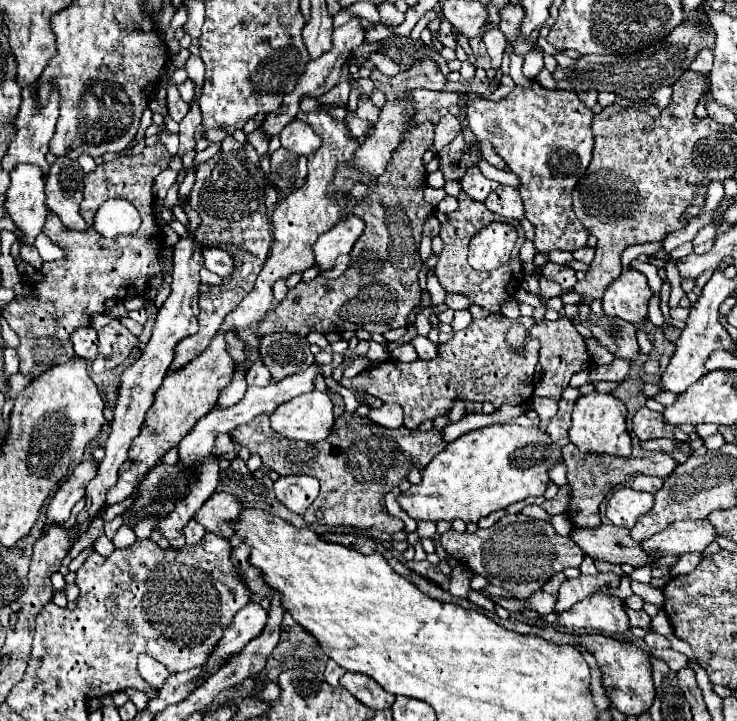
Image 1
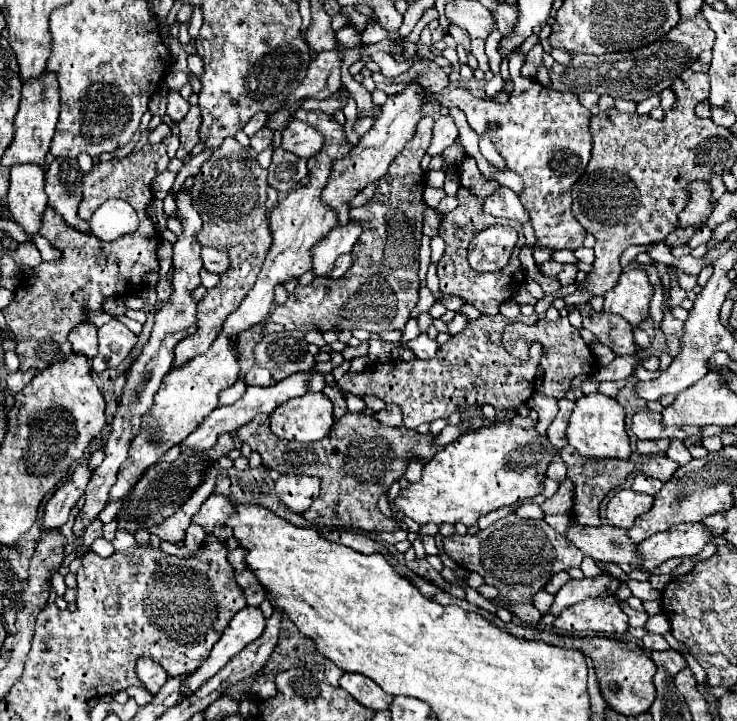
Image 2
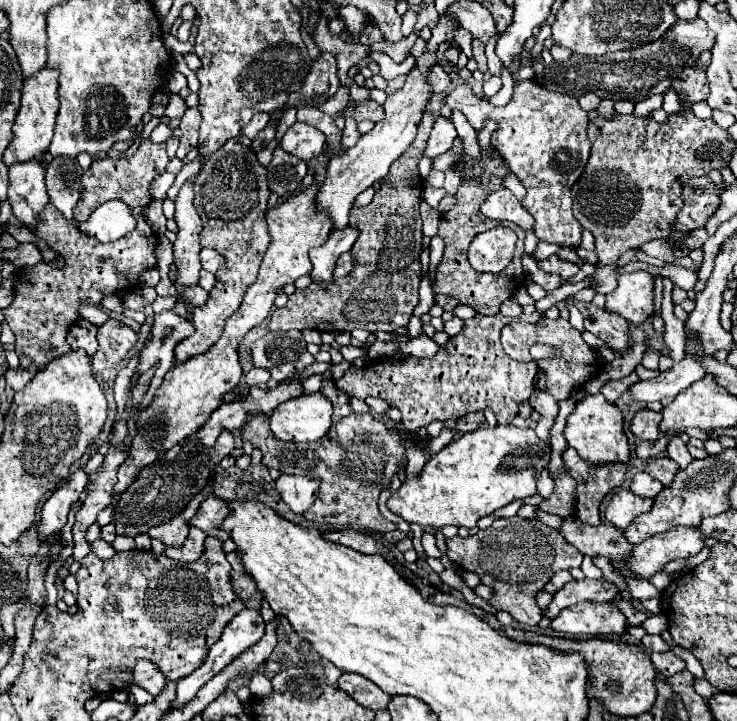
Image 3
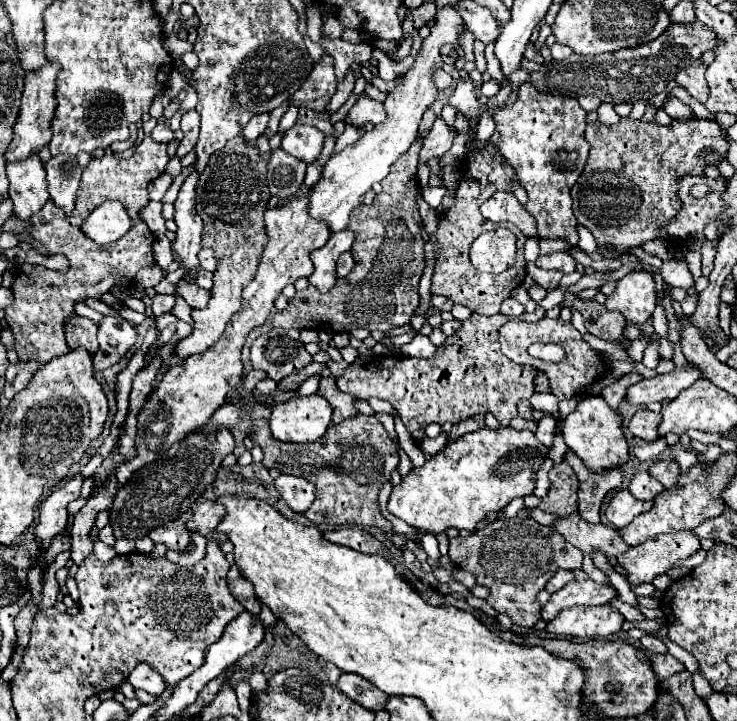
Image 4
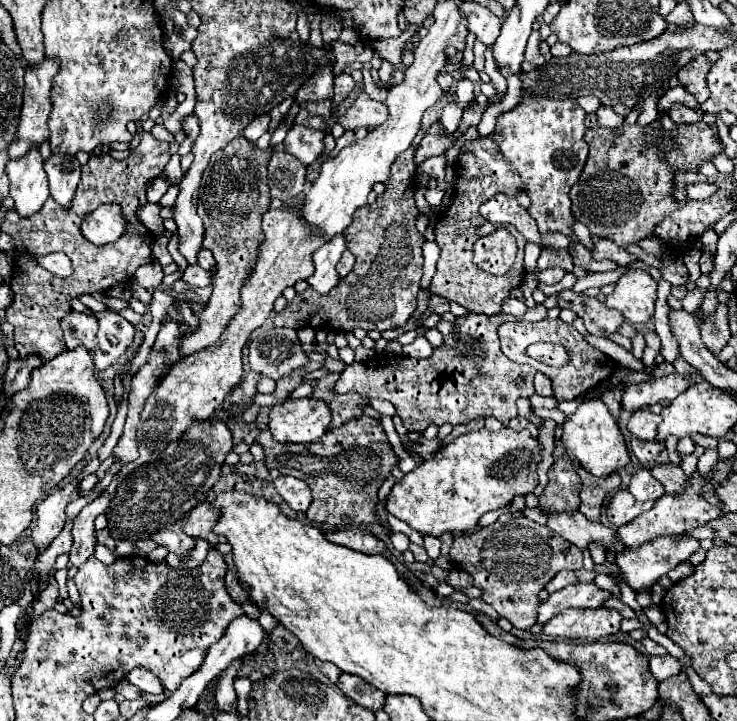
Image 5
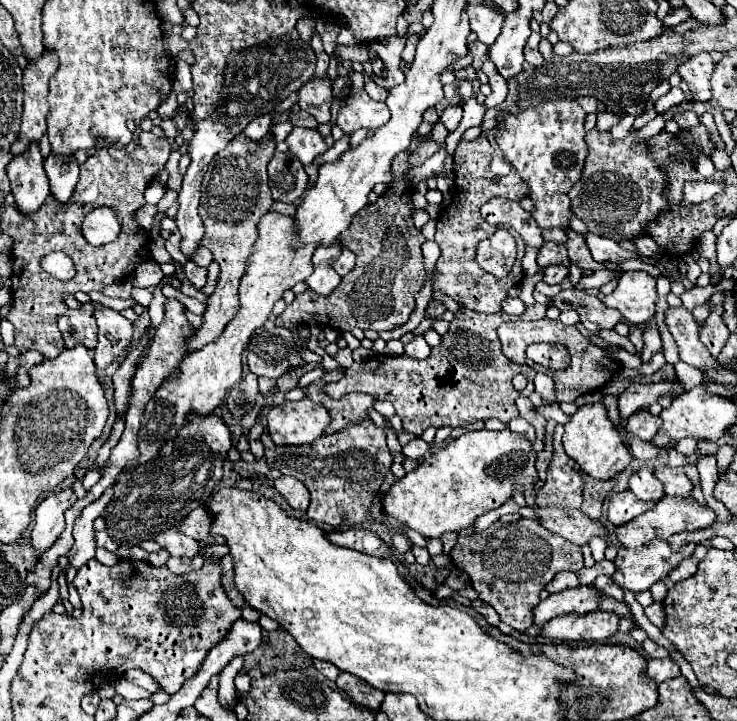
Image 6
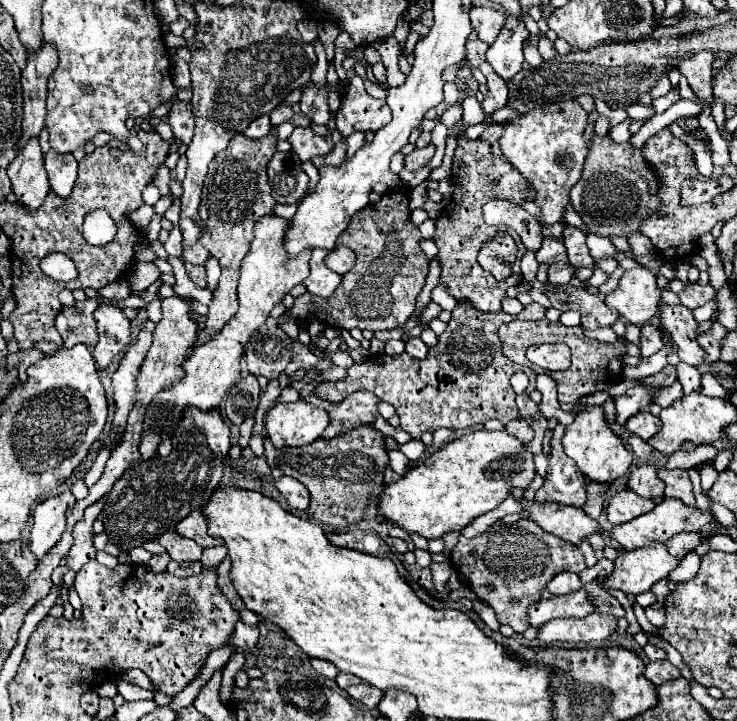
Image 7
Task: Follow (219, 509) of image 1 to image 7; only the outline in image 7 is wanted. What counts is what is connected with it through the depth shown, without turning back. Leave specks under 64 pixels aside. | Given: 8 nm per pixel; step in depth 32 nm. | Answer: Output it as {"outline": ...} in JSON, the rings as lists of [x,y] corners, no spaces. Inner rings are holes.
{"outline":[[[194,510],[190,516],[186,516],[186,518],[176,526],[176,532],[182,534],[182,536],[186,536],[186,538],[196,540],[202,548],[222,544],[220,538],[208,536],[208,528],[206,528],[206,526],[208,526],[208,520],[206,520],[204,512],[202,512],[202,510]]]}

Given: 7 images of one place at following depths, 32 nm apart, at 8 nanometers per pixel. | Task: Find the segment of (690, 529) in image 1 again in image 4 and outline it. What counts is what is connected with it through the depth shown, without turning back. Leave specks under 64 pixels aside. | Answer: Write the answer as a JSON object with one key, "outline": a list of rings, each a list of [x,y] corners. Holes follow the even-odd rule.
{"outline":[[[680,530],[660,534],[644,544],[632,546],[618,558],[618,562],[628,572],[628,580],[632,584],[642,584],[652,582],[656,574],[668,572],[670,564],[696,554],[700,548],[700,538],[692,530]]]}

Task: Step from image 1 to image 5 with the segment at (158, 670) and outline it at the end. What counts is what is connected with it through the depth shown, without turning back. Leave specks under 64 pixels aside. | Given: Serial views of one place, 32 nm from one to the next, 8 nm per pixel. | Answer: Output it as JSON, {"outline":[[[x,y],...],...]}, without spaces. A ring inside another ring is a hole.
{"outline":[[[134,668],[128,674],[126,680],[130,684],[134,684],[136,688],[140,688],[144,692],[150,692],[150,694],[162,694],[164,692],[164,686],[160,684],[160,678],[152,676],[152,672],[148,672],[148,668]]]}

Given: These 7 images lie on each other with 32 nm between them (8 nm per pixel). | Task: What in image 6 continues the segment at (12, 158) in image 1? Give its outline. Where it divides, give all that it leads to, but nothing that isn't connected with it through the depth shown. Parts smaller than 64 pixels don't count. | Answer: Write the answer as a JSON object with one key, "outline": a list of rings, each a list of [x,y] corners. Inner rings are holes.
{"outline":[[[44,52],[42,58],[30,62],[24,68],[24,112],[22,112],[22,126],[20,136],[12,144],[10,152],[20,156],[28,150],[28,144],[40,142],[40,138],[48,132],[46,130],[46,116],[48,116],[48,82],[56,74],[58,56]]]}

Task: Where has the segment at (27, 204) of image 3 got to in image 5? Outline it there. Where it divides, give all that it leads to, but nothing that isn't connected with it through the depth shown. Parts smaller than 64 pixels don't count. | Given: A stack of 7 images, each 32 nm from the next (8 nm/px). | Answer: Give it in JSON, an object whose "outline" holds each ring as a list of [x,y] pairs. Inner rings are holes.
{"outline":[[[32,148],[32,152],[28,152],[24,158],[6,164],[6,174],[10,178],[10,196],[16,202],[14,210],[20,218],[36,214],[50,196],[42,164],[44,162],[36,148]]]}

